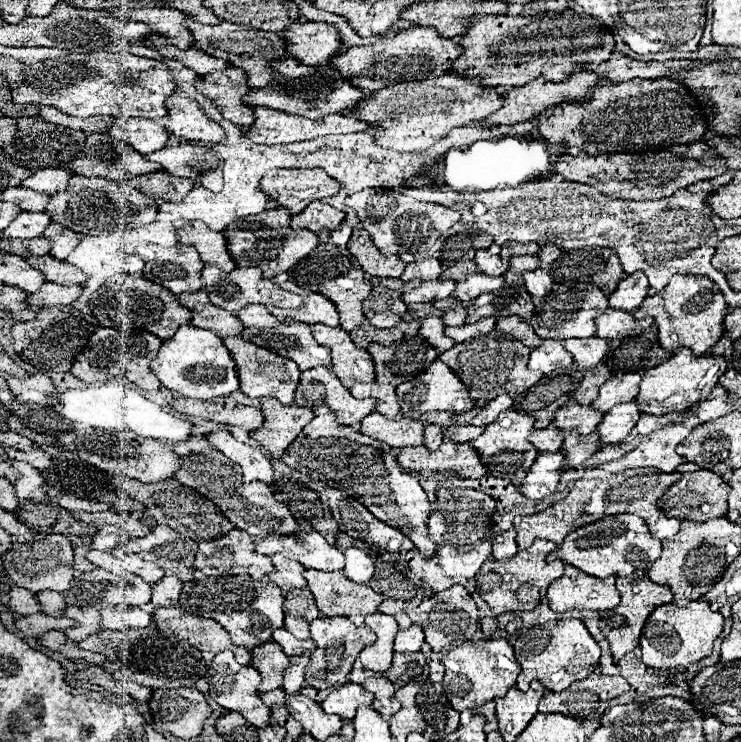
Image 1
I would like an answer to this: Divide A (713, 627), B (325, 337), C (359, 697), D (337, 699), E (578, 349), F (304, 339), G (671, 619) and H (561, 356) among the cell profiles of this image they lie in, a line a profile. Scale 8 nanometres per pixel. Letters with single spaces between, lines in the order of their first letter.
A G
B
C D
E
F
H

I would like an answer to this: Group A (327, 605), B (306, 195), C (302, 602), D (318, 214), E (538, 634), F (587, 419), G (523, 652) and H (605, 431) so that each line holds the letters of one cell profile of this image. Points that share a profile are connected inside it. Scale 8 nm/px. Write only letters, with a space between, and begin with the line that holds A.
A
B
C
D
E G
F
H

